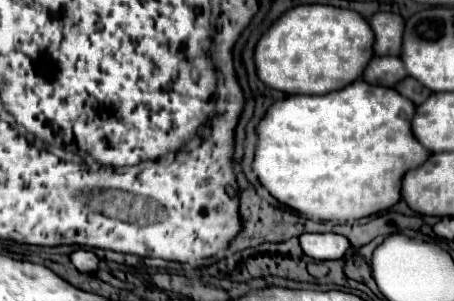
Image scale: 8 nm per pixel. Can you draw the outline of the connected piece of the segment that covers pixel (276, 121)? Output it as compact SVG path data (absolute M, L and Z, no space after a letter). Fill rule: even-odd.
M356 80L350 86L322 94L322 96L288 96L276 102L258 126L258 146L254 158L254 172L262 186L282 204L300 212L308 220L332 220L338 224L354 222L376 212L388 210L400 202L398 186L406 164L410 170L430 158L430 150L422 148L410 132L410 118L414 118L416 104L394 88L374 86Z

